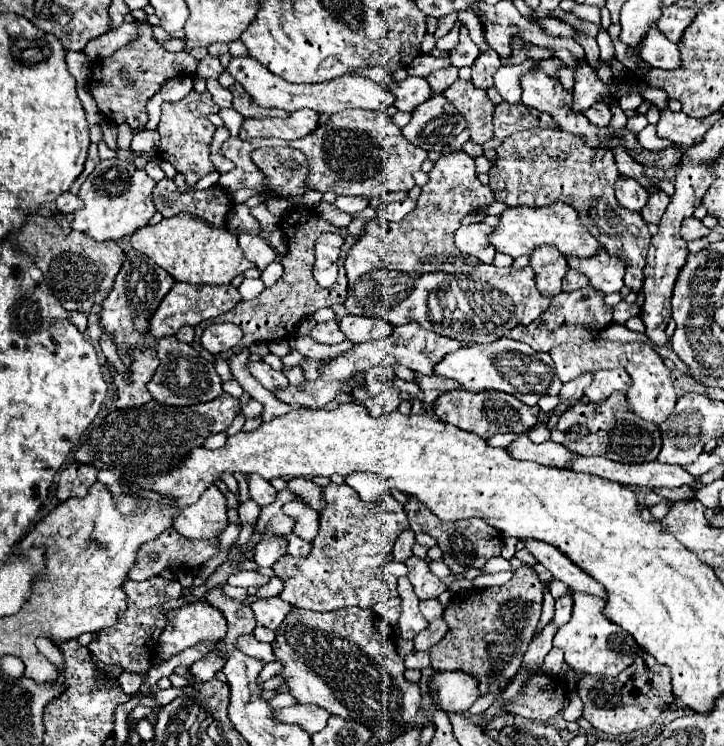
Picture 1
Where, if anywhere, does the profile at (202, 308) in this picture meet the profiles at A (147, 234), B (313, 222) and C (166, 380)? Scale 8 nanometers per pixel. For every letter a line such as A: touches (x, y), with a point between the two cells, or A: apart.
A: touches (201, 284)
B: touches (225, 312)
C: touches (167, 335)

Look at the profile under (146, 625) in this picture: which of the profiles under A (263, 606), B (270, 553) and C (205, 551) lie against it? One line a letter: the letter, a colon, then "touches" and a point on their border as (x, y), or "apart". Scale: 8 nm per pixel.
A: apart
B: apart
C: touches (145, 579)

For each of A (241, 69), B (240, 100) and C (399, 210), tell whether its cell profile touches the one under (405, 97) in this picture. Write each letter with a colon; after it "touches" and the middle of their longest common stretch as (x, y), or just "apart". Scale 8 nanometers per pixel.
A: touches (391, 93)
B: apart
C: apart

